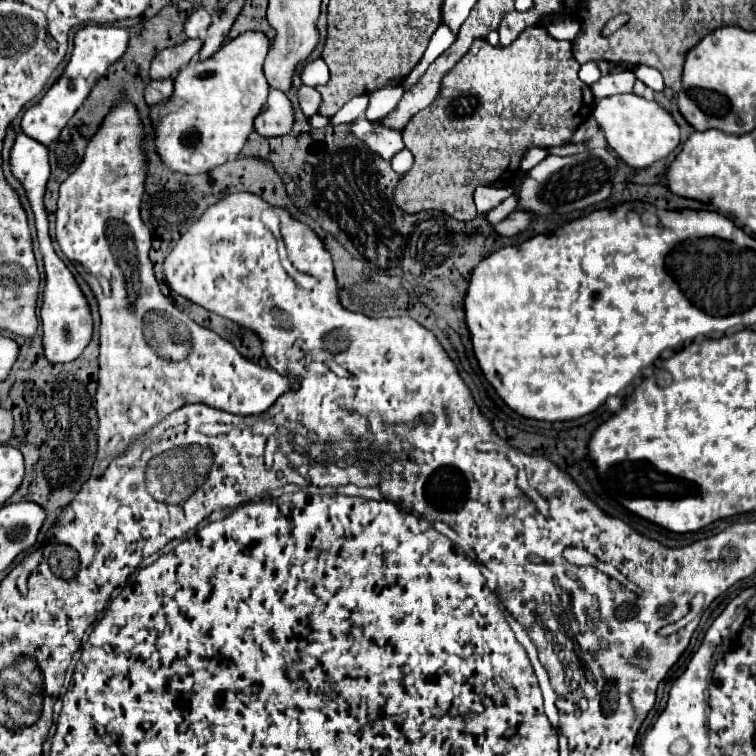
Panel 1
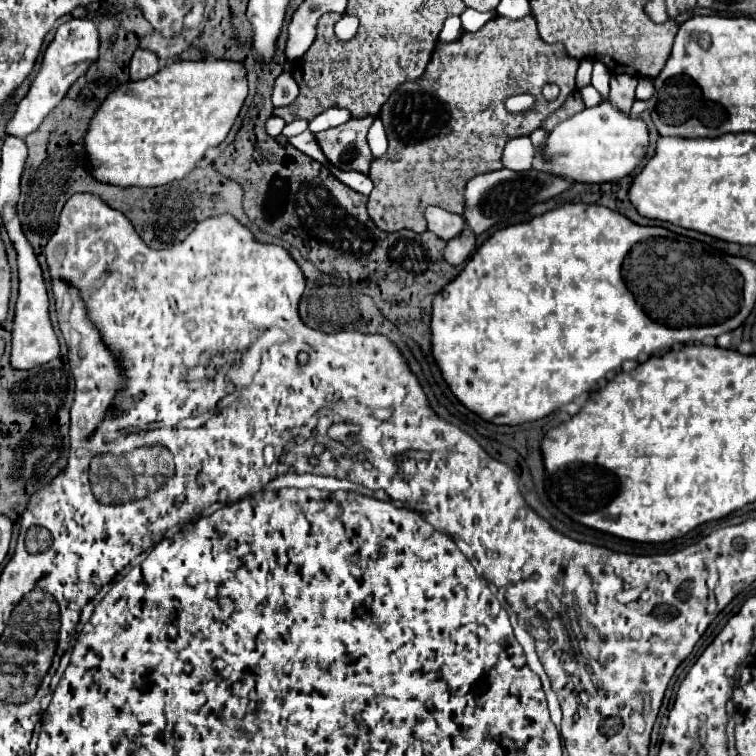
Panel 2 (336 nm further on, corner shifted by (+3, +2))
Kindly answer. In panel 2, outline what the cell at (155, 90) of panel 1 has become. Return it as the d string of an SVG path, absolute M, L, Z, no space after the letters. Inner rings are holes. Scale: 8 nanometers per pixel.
M137 49L131 59L131 79L145 79L159 71L159 57L155 53L149 53L149 49Z

